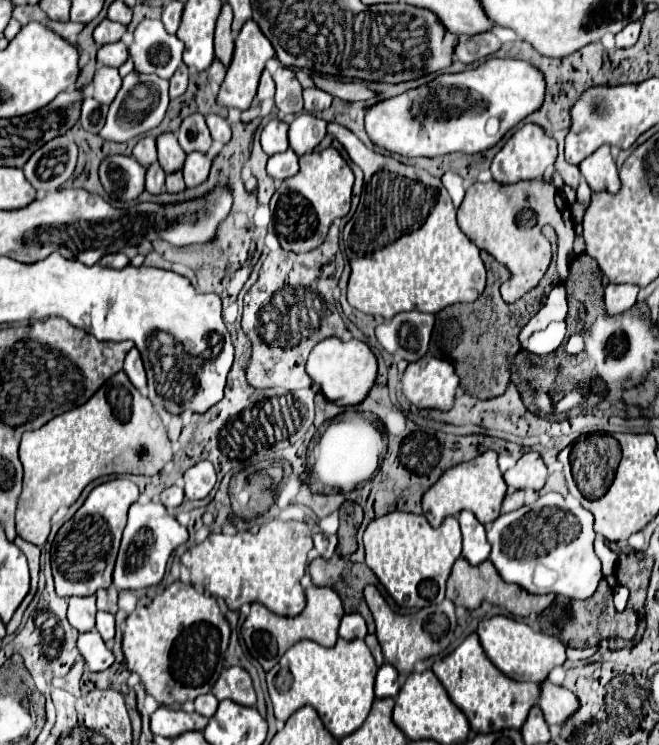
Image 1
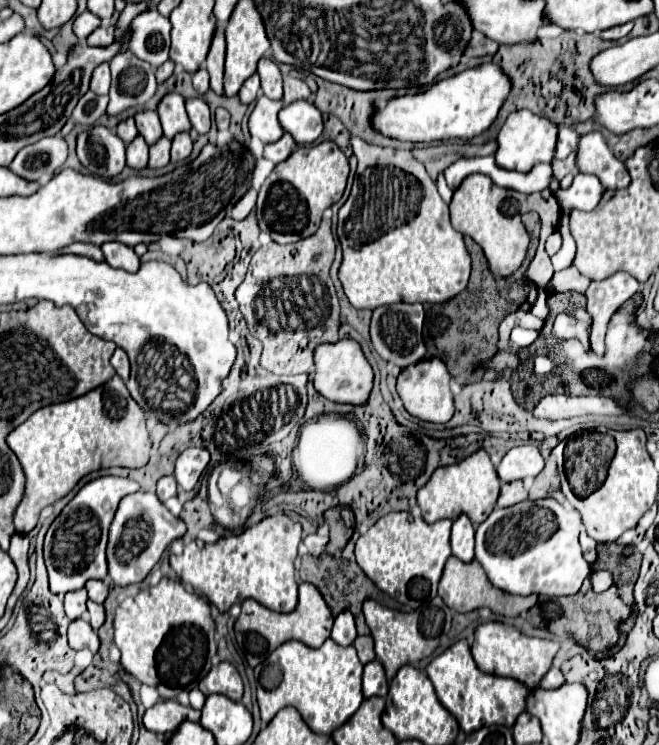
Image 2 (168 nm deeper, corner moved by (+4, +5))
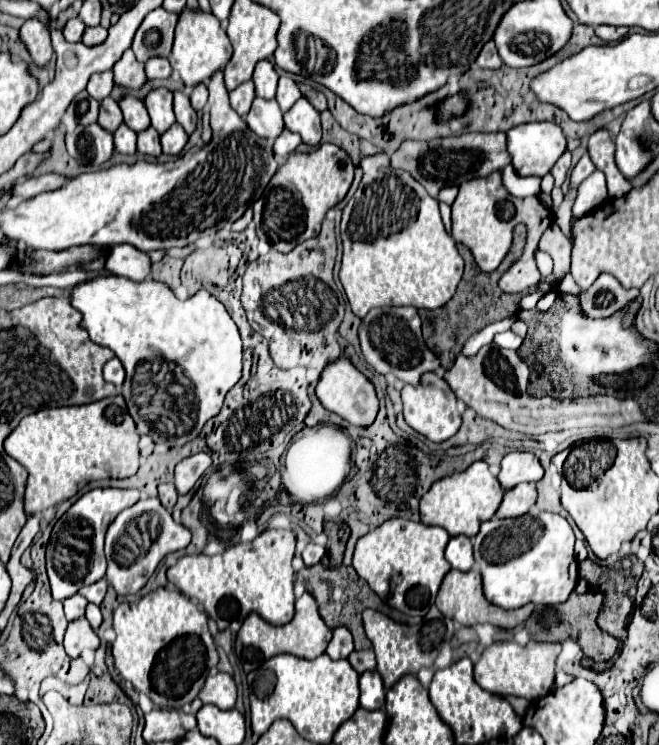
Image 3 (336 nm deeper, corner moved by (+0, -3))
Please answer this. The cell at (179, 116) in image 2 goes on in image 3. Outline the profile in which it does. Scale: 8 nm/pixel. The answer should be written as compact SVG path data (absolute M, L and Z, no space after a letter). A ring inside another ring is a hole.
M154 88L146 94L144 106L150 114L150 126L158 130L158 134L166 132L174 122L174 110L172 110L172 92L166 88Z

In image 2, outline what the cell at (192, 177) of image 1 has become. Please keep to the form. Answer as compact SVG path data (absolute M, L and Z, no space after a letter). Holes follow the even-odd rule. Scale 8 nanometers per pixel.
M188 132L176 134L176 138L172 140L172 162L184 162L188 156L192 154L192 136Z

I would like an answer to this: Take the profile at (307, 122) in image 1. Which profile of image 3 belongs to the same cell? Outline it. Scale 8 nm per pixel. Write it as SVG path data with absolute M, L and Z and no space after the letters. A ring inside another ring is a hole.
M300 98L286 114L284 114L284 126L296 134L300 134L304 144L318 144L322 138L320 130L320 114L318 110L306 100Z

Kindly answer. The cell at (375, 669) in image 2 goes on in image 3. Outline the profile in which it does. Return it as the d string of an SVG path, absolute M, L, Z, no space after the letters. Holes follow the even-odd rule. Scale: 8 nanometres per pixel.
M364 672L360 676L360 706L366 710L384 708L384 686L378 672Z

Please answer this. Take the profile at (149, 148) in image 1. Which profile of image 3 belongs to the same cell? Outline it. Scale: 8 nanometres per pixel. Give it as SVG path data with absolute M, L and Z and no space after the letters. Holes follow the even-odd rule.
M108 96L100 102L100 112L98 112L98 124L106 128L108 132L114 132L122 124L122 112L118 104Z

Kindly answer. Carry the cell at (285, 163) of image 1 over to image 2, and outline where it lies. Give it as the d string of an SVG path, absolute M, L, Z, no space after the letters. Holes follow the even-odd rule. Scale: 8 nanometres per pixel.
M284 134L278 142L264 146L264 158L272 160L274 164L280 164L292 154L292 148L294 148L294 138L290 134Z

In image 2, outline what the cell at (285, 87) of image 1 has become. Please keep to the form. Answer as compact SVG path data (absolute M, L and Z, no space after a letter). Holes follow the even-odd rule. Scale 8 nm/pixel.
M262 58L258 62L258 74L262 80L262 94L274 100L282 100L282 72L272 58Z

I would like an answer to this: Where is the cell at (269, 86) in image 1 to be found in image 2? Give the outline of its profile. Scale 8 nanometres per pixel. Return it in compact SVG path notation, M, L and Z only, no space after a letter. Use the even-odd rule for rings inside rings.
M254 74L252 78L248 78L248 80L242 84L242 88L240 88L240 92L238 92L238 98L240 98L244 104L250 104L250 102L254 102L254 98L258 96L258 90L260 90L260 78L258 78L258 74Z

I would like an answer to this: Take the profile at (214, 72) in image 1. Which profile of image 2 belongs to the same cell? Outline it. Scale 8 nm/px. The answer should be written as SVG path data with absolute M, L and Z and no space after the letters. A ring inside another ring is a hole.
M204 66L194 74L192 82L194 82L194 88L196 88L200 94L204 94L204 92L210 88L210 74L206 74L206 68L204 68Z

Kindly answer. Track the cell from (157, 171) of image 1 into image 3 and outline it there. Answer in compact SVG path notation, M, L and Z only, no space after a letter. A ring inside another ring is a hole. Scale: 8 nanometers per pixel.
M126 124L118 126L114 136L114 150L122 154L134 154L136 152L136 132L130 130Z

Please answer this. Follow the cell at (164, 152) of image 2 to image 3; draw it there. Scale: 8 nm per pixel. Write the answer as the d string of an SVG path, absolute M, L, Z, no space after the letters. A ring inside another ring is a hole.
M146 128L142 132L138 132L138 152L144 156L160 156L160 140L158 140L158 132L154 128Z

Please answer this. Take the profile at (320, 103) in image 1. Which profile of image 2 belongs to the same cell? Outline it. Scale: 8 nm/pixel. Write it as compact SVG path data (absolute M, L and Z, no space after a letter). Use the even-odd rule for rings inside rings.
M290 76L284 78L284 102L286 104L292 104L296 100L306 100L310 96L312 96L312 92L304 80L290 78Z

